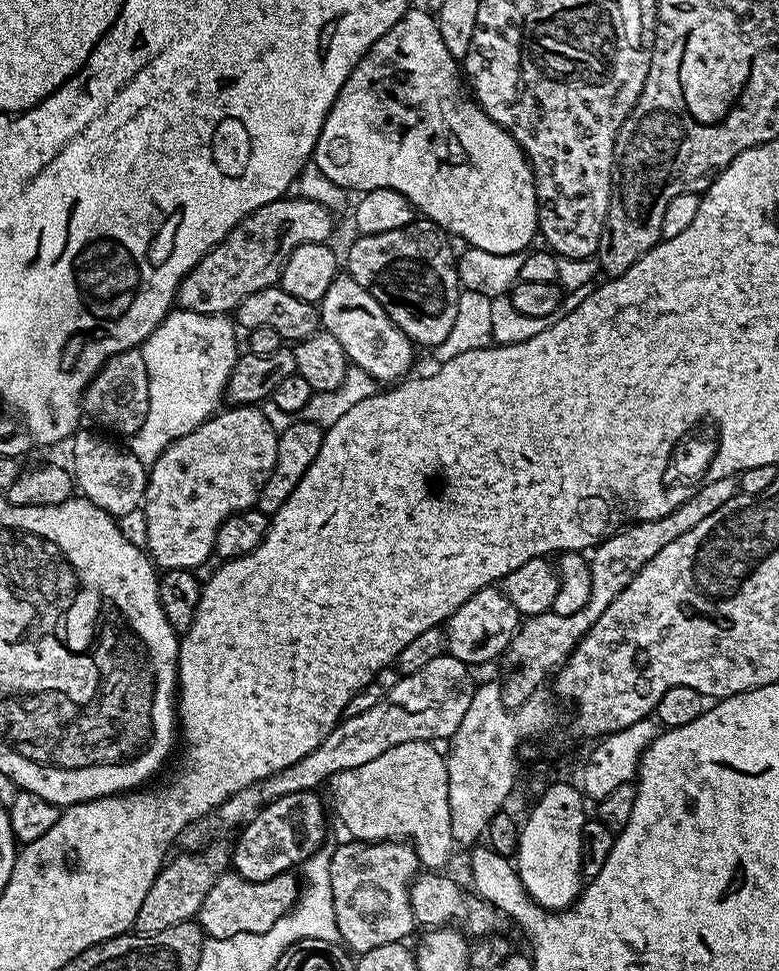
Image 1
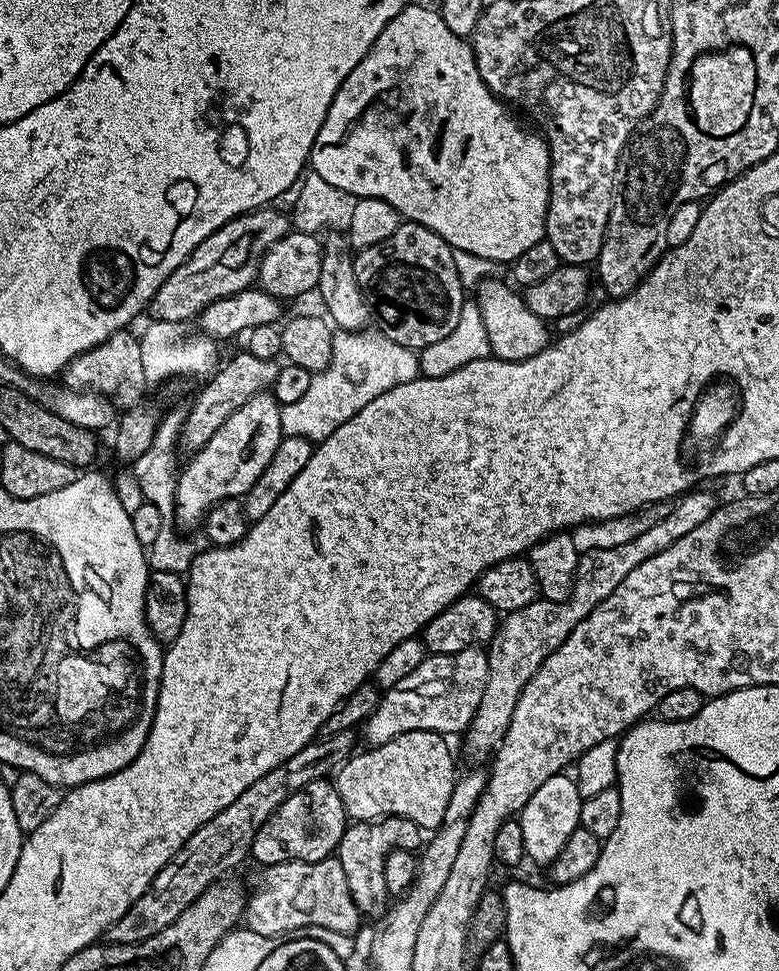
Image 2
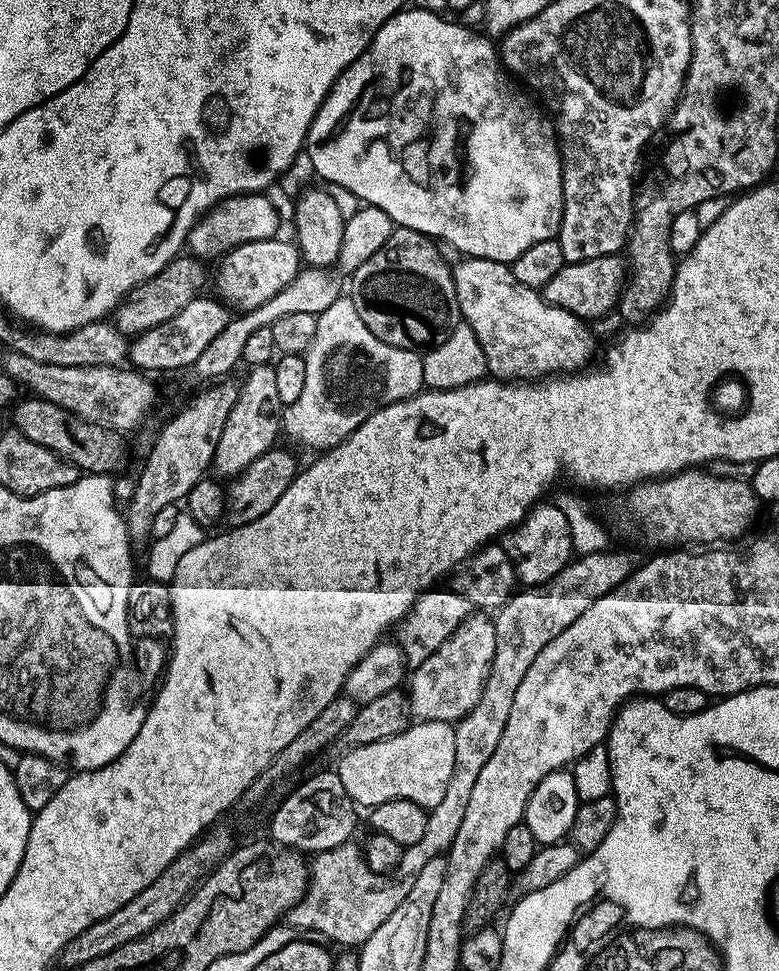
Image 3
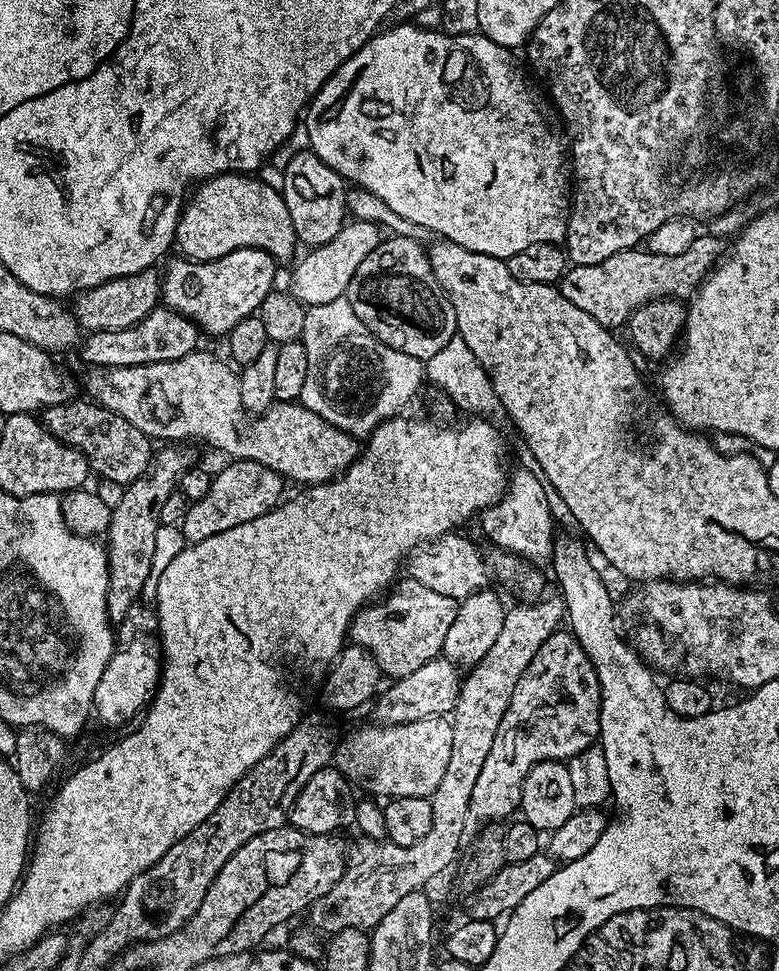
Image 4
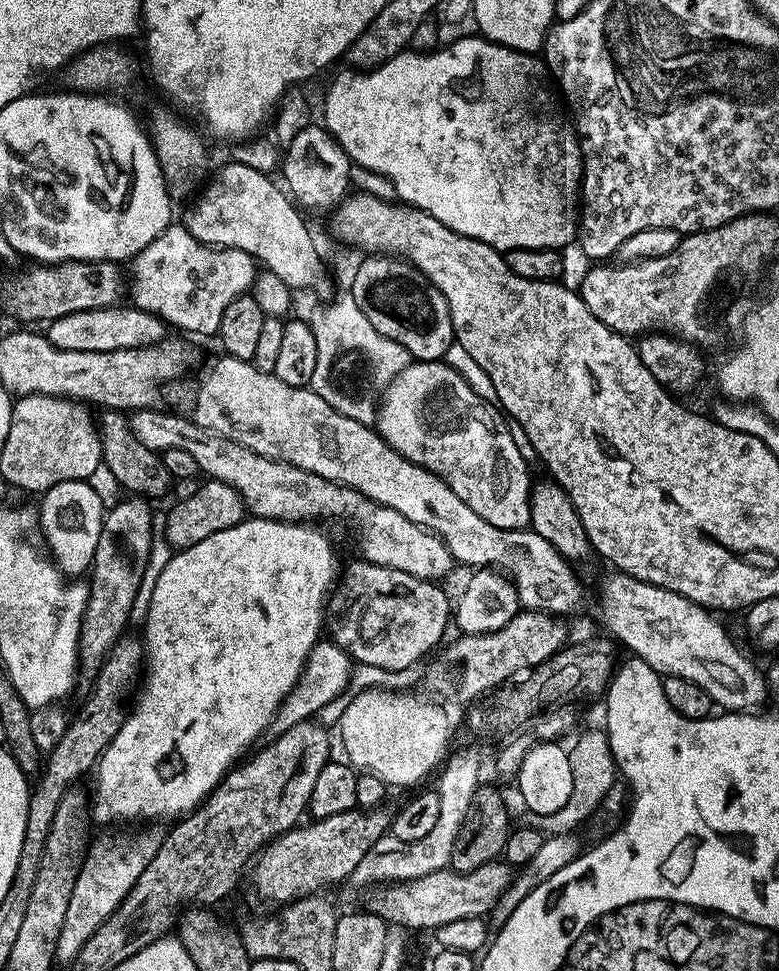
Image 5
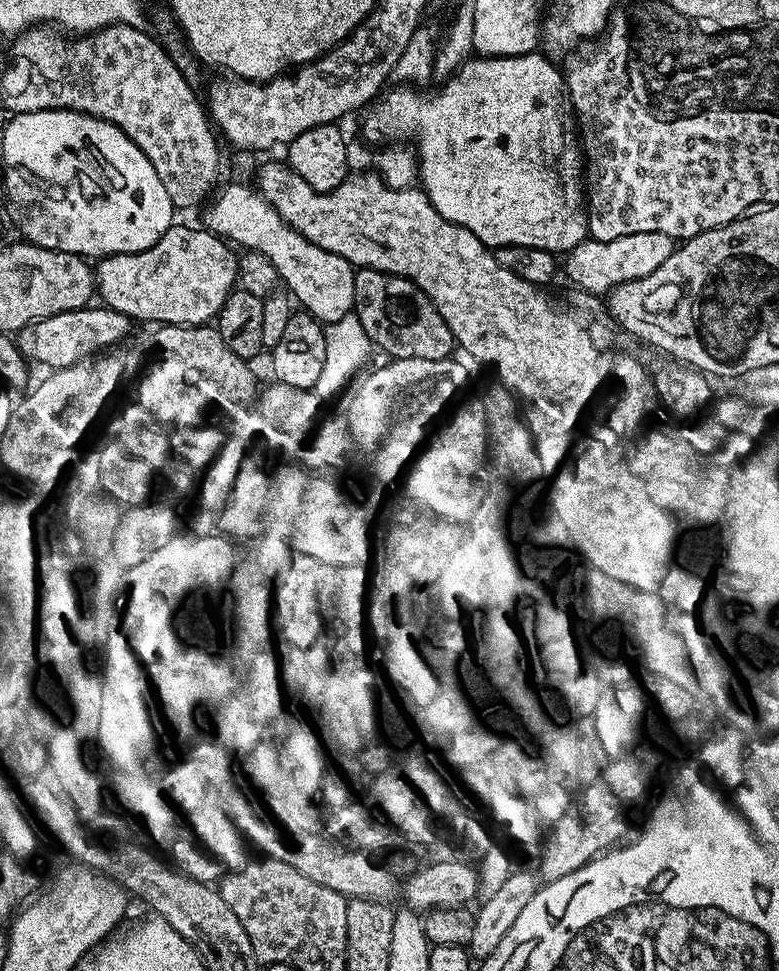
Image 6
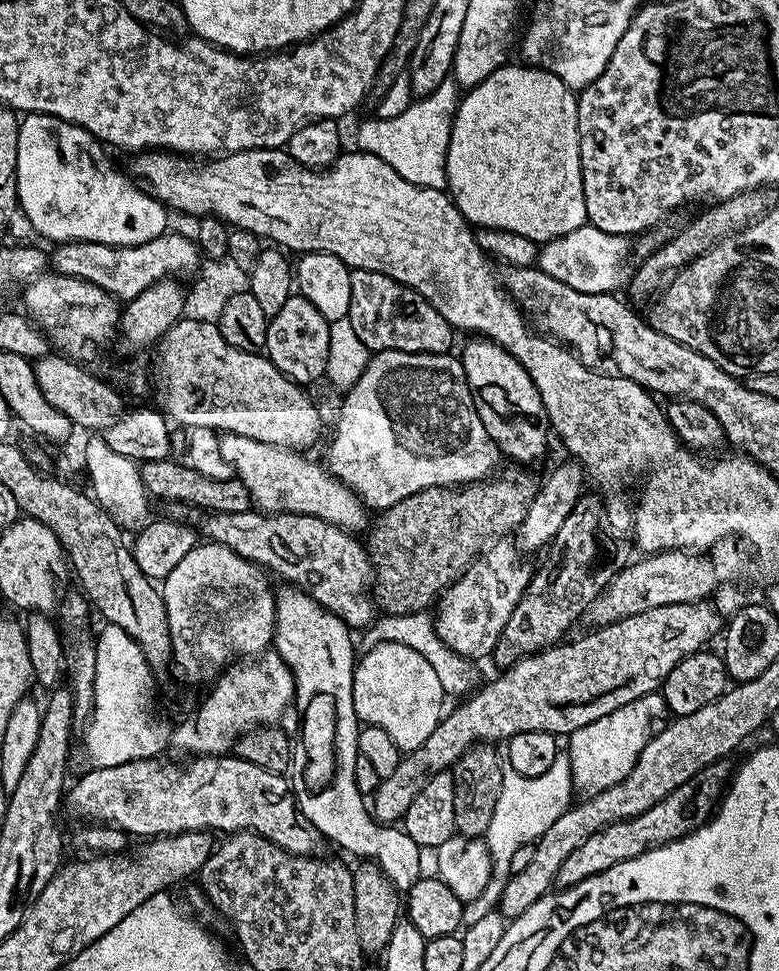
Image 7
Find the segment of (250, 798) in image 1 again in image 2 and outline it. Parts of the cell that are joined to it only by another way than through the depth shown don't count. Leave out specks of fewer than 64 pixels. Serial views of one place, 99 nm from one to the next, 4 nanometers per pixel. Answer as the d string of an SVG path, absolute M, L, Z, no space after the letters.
M473 646L441 656L425 655L422 666L418 666L414 674L402 678L398 686L387 689L381 695L379 706L363 721L363 743L365 740L368 746L385 744L398 738L398 734L410 734L414 730L463 733L482 702L487 677L488 654L483 647Z

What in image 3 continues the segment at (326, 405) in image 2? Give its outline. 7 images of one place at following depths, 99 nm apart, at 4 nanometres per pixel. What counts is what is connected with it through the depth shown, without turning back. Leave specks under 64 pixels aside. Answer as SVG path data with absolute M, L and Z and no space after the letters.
M341 294L326 310L316 317L314 342L310 342L304 356L306 362L306 387L295 402L286 405L282 412L282 432L292 440L301 440L308 448L327 450L338 446L370 414L378 409L390 406L395 400L408 400L425 387L423 380L423 355L411 348L399 348L382 342L358 318L358 310L354 310L354 302L347 295Z

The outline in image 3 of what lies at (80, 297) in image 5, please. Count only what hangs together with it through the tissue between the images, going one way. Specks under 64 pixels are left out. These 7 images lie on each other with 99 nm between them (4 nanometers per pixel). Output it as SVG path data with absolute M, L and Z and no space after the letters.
M181 254L174 257L165 268L154 278L142 282L134 290L130 290L124 300L117 305L114 313L114 323L123 336L135 338L140 333L150 330L150 326L158 326L174 318L186 306L186 302L196 299L205 291L203 259L197 259L191 254Z

